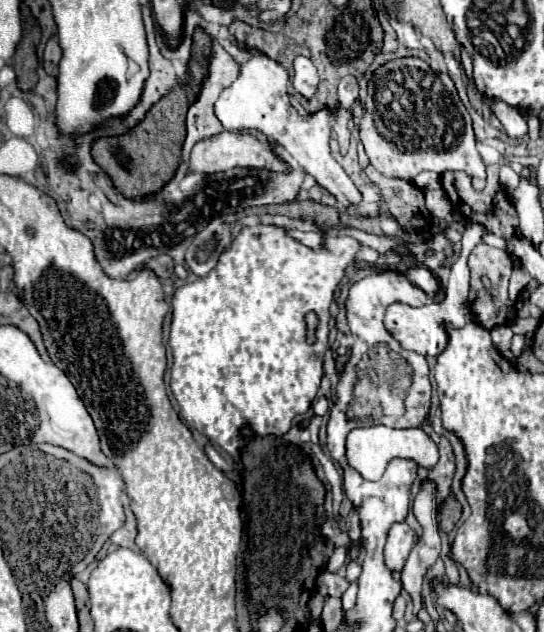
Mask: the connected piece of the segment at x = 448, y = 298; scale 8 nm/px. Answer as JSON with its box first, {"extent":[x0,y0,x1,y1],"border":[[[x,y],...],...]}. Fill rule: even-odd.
{"extent":[385,224,489,356],"border":[[[469,224],[463,240],[461,240],[461,256],[459,260],[451,266],[451,276],[449,276],[449,284],[445,286],[445,298],[443,302],[431,302],[427,306],[421,308],[411,308],[405,304],[391,304],[387,308],[385,314],[385,328],[389,330],[389,334],[401,344],[403,350],[413,350],[417,354],[423,356],[439,356],[445,346],[447,346],[447,332],[445,332],[445,324],[453,324],[457,328],[465,326],[471,320],[469,308],[465,306],[465,300],[469,296],[469,266],[467,266],[467,256],[469,252],[483,242],[483,234],[487,234],[489,230],[483,224]]]}

